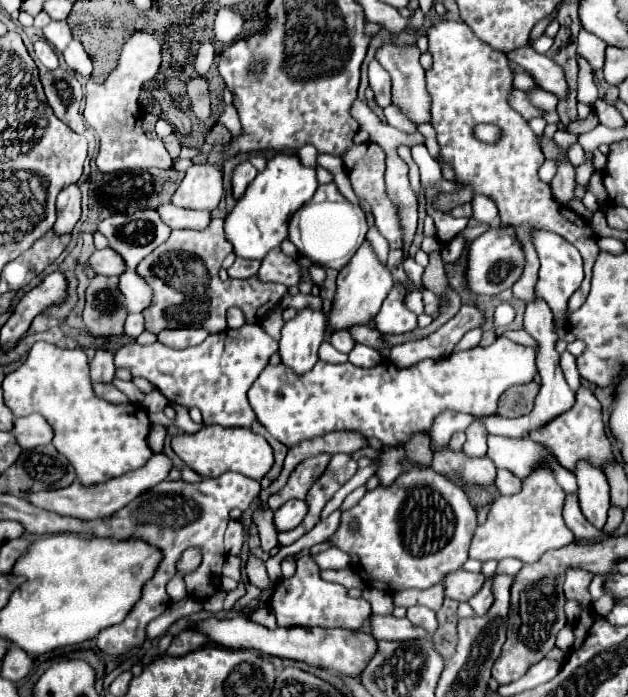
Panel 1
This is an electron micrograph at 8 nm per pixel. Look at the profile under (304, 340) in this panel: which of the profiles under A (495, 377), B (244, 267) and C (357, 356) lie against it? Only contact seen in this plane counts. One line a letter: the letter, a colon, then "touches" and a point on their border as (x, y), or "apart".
A: touches (296, 374)
B: apart
C: apart

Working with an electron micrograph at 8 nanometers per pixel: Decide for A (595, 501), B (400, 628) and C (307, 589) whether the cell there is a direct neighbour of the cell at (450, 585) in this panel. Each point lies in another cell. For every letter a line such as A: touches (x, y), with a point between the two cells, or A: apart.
A: apart
B: apart
C: apart

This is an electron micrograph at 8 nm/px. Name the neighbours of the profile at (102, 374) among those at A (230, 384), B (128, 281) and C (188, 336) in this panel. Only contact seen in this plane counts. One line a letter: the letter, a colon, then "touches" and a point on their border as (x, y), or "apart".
A: touches (113, 361)
B: apart
C: apart

